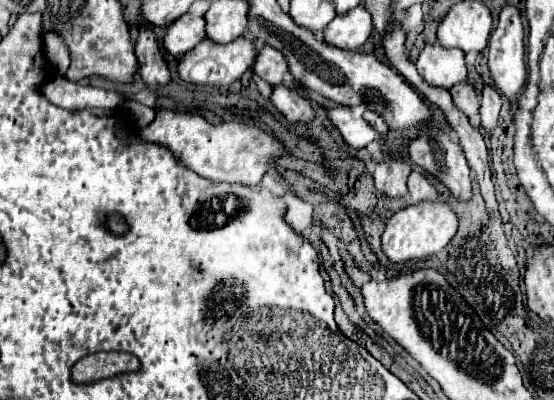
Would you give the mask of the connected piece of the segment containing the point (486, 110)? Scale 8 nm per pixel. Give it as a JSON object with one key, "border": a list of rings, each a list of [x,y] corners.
{"border":[[[493,86],[483,88],[481,96],[481,126],[487,136],[493,136],[499,120],[499,110],[501,110],[501,98]]]}

